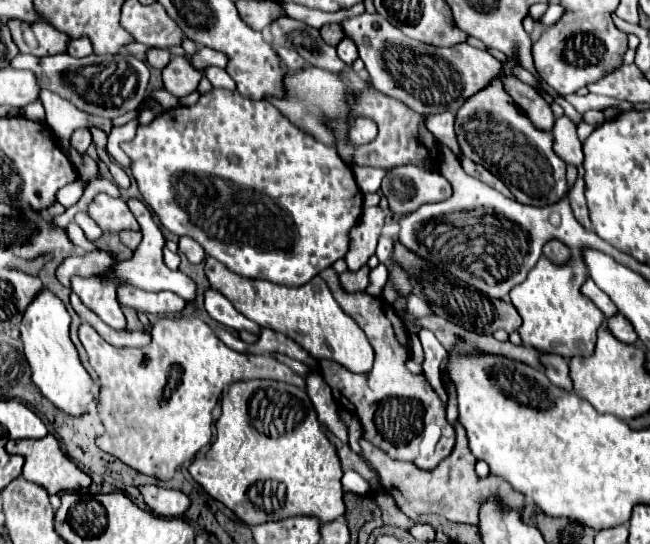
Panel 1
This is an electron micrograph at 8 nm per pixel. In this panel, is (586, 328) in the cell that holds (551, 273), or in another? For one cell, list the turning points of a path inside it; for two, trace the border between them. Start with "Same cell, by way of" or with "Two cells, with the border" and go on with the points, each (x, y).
Same cell, by way of (568, 301)

